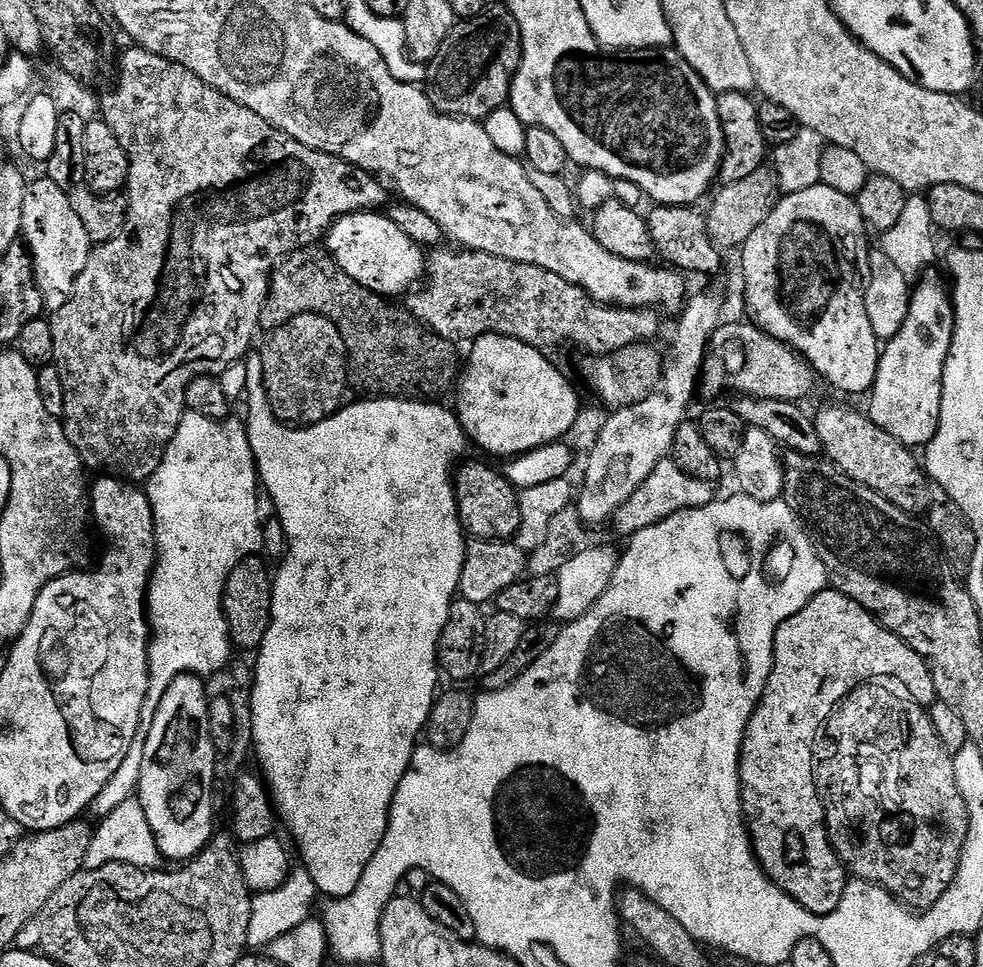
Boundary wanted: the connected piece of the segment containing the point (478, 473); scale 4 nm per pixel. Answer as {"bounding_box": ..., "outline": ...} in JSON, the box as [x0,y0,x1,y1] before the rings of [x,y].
{"bounding_box":[454,460,522,540],"outline":[[[472,460],[457,469],[454,478],[459,516],[465,533],[477,540],[506,540],[515,537],[522,522],[520,492],[503,471],[495,472],[488,464]]]}

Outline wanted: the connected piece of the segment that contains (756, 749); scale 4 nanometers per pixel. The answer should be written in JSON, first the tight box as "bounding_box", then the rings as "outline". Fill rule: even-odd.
{"bounding_box":[740,586,938,915],"outline":[[[829,586],[819,592],[777,630],[772,673],[764,696],[744,731],[744,745],[740,747],[740,800],[744,804],[744,823],[748,826],[756,863],[772,883],[813,914],[828,915],[838,909],[850,879],[844,861],[828,836],[828,826],[821,819],[820,804],[817,804],[812,788],[812,772],[808,772],[808,751],[816,727],[824,716],[828,716],[828,708],[832,708],[840,696],[855,696],[865,688],[883,689],[896,700],[912,704],[921,715],[929,715],[929,708],[938,699],[937,693],[930,690],[931,686],[932,671],[926,661],[902,642],[902,638],[891,635],[888,629],[873,620],[858,602],[846,598],[846,594],[837,592],[835,587]],[[868,676],[899,676],[900,680],[867,680]]]}

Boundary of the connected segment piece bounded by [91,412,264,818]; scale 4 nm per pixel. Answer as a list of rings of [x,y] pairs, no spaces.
[[[191,412],[185,413],[185,416],[180,419],[180,425],[174,434],[174,438],[168,443],[168,448],[164,452],[164,457],[158,466],[158,470],[146,482],[148,501],[152,507],[154,526],[156,527],[156,566],[147,591],[147,619],[151,631],[151,639],[148,645],[149,692],[146,694],[145,702],[142,705],[138,730],[135,731],[134,740],[130,742],[128,756],[123,758],[122,764],[112,775],[110,782],[106,782],[106,786],[102,786],[102,794],[98,794],[98,798],[92,803],[91,811],[93,813],[97,812],[97,817],[103,818],[108,816],[112,810],[118,809],[122,802],[126,802],[137,795],[140,787],[140,775],[142,774],[142,754],[146,750],[146,738],[150,734],[150,726],[154,722],[154,714],[158,714],[158,702],[162,702],[162,694],[166,694],[166,686],[170,686],[170,682],[174,682],[174,678],[179,676],[190,675],[209,678],[208,676],[218,675],[224,667],[224,671],[229,667],[230,659],[228,660],[228,655],[234,652],[234,645],[232,637],[228,635],[228,623],[224,617],[224,587],[228,581],[229,574],[234,570],[234,566],[238,566],[238,562],[242,562],[247,556],[257,555],[261,551],[259,548],[264,544],[264,532],[260,529],[260,500],[256,497],[256,488],[258,492],[256,459],[250,450],[248,429],[245,421],[243,419],[234,419],[227,418],[214,421]]]

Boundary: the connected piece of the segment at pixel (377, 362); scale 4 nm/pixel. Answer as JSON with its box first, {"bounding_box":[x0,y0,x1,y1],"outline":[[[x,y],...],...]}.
{"bounding_box":[260,247,462,400],"outline":[[[323,247],[301,248],[284,257],[272,273],[260,328],[271,330],[303,312],[316,312],[338,326],[348,351],[348,382],[360,394],[401,400],[440,398],[457,383],[462,368],[457,345],[424,327],[411,312],[392,304],[395,303],[354,282]]]}

